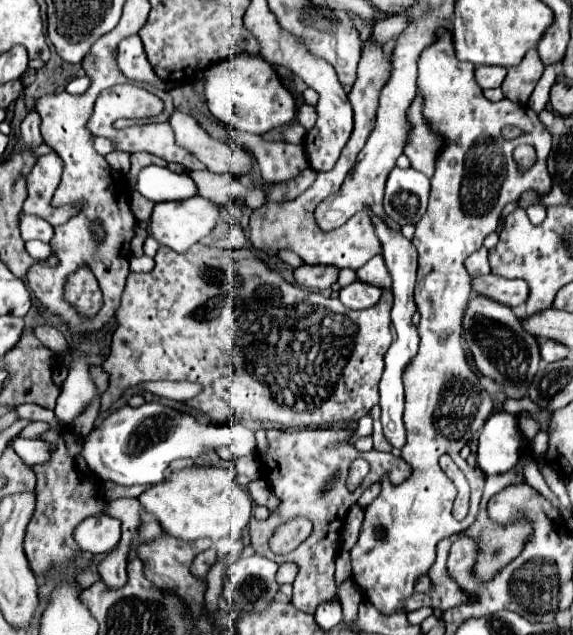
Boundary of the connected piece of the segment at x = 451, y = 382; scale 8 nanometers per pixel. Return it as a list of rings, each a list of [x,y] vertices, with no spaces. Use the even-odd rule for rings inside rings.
[[[449,29],[437,33],[435,43],[421,51],[417,87],[425,95],[425,117],[445,135],[447,145],[431,177],[429,209],[415,225],[413,237],[413,245],[419,251],[415,303],[421,313],[417,325],[421,343],[419,353],[409,363],[403,377],[407,391],[403,413],[407,443],[401,449],[401,457],[411,467],[411,475],[399,485],[393,485],[388,475],[381,478],[381,493],[365,509],[359,539],[351,549],[353,581],[367,595],[371,605],[385,615],[399,613],[403,601],[415,593],[417,581],[427,575],[435,563],[437,543],[457,533],[457,526],[461,531],[465,527],[461,523],[475,520],[471,519],[471,499],[465,519],[453,519],[451,505],[457,491],[439,467],[439,457],[443,453],[459,455],[461,447],[483,427],[493,411],[489,395],[471,391],[479,383],[479,377],[471,371],[461,345],[461,317],[471,297],[473,283],[473,277],[465,269],[465,259],[483,245],[485,235],[497,229],[507,203],[517,203],[525,191],[547,195],[553,185],[545,167],[552,137],[539,121],[539,115],[527,105],[515,105],[509,99],[507,103],[487,101],[475,81],[475,65],[455,57]],[[505,125],[515,125],[523,129],[525,135],[505,141],[499,133]],[[523,143],[533,145],[537,151],[537,163],[525,175],[517,171],[511,159],[513,149]]]

